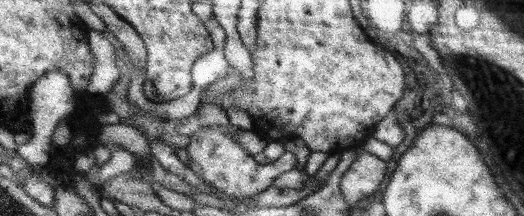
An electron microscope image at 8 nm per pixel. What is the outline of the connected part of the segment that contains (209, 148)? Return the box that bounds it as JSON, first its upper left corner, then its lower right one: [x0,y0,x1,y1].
[186,127,297,198]

